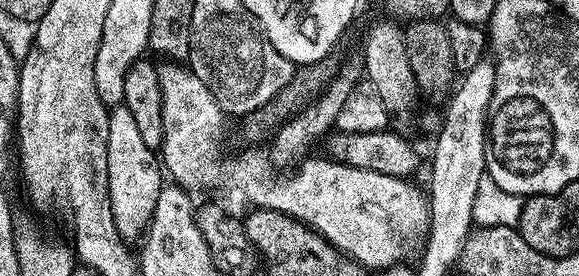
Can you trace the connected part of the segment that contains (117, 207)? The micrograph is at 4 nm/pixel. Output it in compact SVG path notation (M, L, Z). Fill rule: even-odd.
M125 104L109 109L107 127L107 175L109 176L109 194L111 211L115 215L115 227L119 235L126 239L137 238L142 234L143 226L153 214L153 208L163 187L163 165L158 154L143 143L143 138Z

